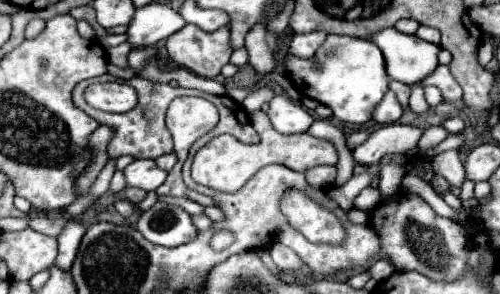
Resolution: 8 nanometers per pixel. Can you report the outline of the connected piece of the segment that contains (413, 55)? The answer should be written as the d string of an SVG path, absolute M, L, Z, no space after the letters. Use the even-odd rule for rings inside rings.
M394 26L382 28L382 30L374 32L374 34L370 36L370 40L382 50L384 60L386 60L386 72L388 72L388 76L390 76L392 80L400 80L400 82L404 82L404 84L414 86L412 96L410 96L410 108L412 108L412 112L416 112L416 114L428 112L430 106L426 104L422 86L418 86L418 82L424 80L430 72L434 72L434 68L438 66L438 52L440 52L442 48L436 46L436 44L430 44L430 42L426 42L426 40L420 40L418 36L402 34L402 32L398 32Z

